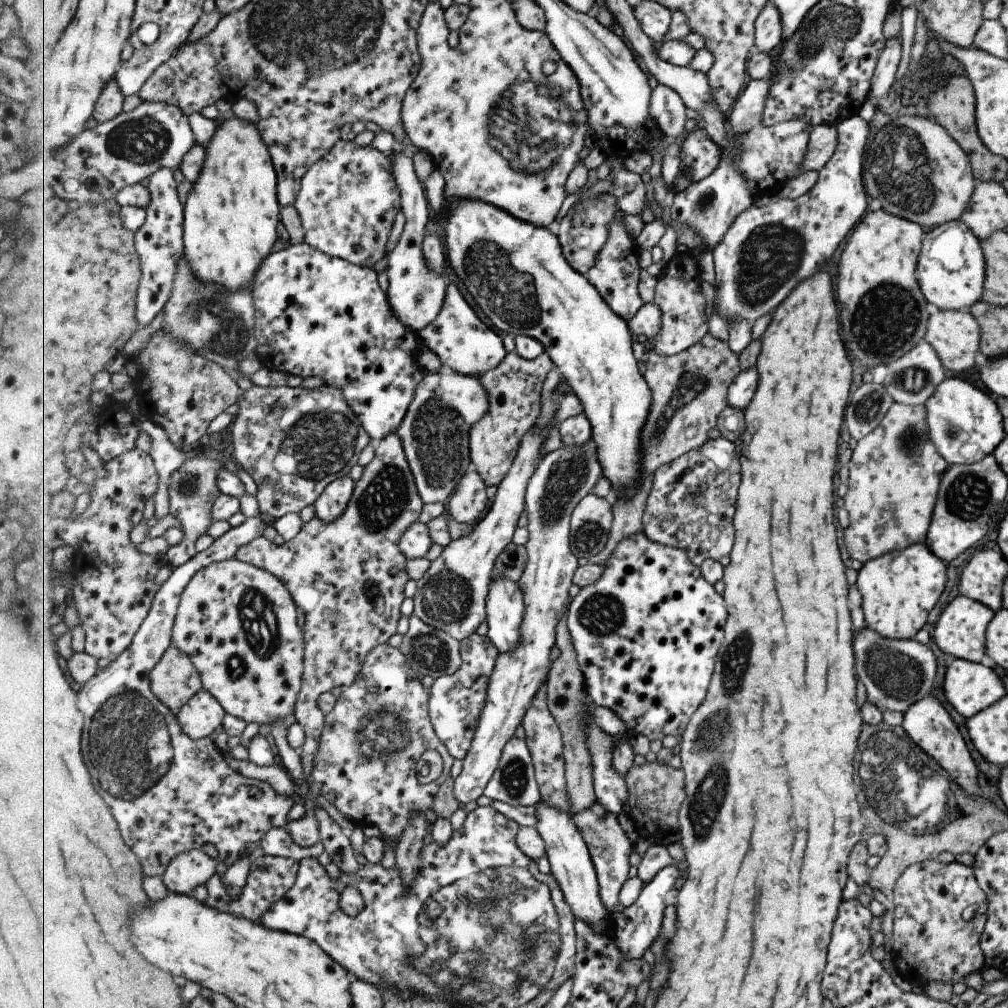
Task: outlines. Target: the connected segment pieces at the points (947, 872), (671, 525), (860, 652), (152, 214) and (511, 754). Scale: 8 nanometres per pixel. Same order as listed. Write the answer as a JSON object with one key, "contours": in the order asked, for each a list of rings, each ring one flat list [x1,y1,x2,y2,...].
{"contours":[[[924,860,908,866,897,878,892,890,894,906,892,919,891,956,897,963,896,977,905,985,924,986,930,982,963,982,969,972,979,972,984,956,979,939,986,919,986,896,975,880,972,867,956,861,941,863]],[[720,436,709,439,700,449,684,454,653,474,651,492,644,508,643,532,656,543,684,550,692,563,700,567,709,559,721,560,729,556,735,544,733,516,737,508,737,494,741,488,741,462,737,454,737,443]],[[867,626,857,631,857,678,865,688,866,700,881,712,903,714,914,702,929,694,935,670,935,658,927,644,921,644,913,639,888,639]],[[172,168,158,170,150,179,150,205,144,225,136,232,136,249,140,254,142,279,136,302,136,319,141,327,149,326,155,317,160,316,171,298,176,275,178,258,183,255,185,248,184,204,178,195,177,180]],[[513,737,505,745,499,768,485,787,484,794,514,807,537,807,542,802,536,767,526,739]]]}

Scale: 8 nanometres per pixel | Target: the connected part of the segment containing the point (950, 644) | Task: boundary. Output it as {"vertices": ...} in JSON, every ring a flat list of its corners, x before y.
{"vertices":[[957,595,943,608,932,627,933,642,943,654,979,663,981,658,985,656,984,632,988,622,993,618,993,613,988,606,975,602,966,596]]}

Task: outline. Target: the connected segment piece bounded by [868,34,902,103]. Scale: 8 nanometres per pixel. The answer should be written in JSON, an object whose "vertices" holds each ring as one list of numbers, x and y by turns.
{"vertices":[[899,37,888,38,879,54,872,77,870,78,869,100,874,103,887,94,888,88,895,80,896,70,900,64,902,48]]}

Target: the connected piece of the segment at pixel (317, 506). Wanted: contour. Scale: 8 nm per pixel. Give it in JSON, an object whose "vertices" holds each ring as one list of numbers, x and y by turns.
{"vertices":[[349,477,332,482,314,504,315,516,326,523,332,523,341,518,349,506,355,487,356,482]]}

